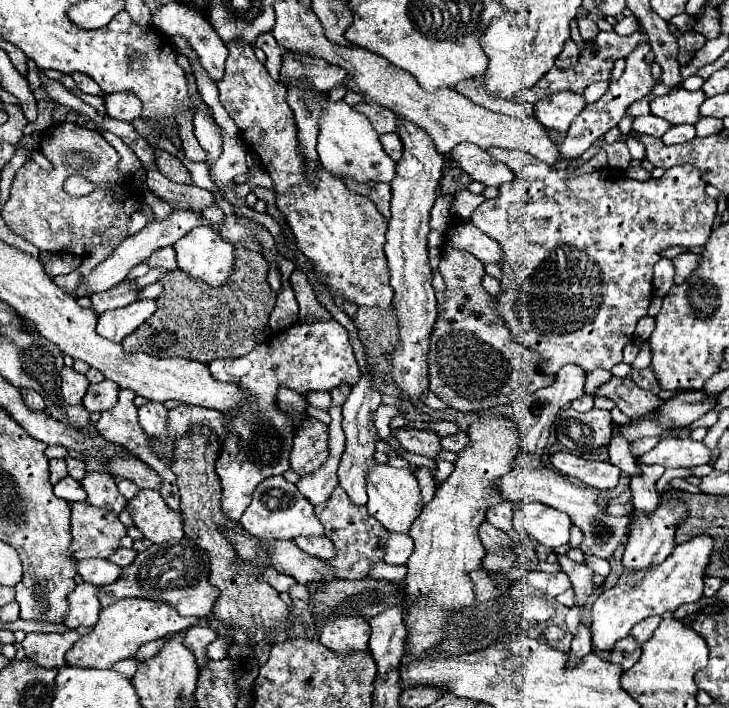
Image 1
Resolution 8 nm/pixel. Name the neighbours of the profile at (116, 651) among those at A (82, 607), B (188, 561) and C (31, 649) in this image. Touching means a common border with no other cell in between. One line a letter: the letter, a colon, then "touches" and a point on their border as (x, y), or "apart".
A: touches (98, 619)
B: touches (155, 600)
C: touches (69, 649)

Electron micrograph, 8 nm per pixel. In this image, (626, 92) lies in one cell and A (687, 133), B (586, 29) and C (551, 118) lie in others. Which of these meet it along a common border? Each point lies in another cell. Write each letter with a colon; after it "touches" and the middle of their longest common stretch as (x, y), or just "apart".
A: apart
B: apart
C: touches (576, 117)

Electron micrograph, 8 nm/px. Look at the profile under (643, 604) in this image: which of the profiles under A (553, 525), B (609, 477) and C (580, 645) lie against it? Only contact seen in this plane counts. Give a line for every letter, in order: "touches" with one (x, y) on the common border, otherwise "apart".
A: apart
B: apart
C: touches (591, 635)

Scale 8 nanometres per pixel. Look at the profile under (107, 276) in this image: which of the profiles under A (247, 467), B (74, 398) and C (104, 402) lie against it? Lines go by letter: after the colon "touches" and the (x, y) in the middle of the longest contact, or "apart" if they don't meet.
A: apart
B: apart
C: apart

